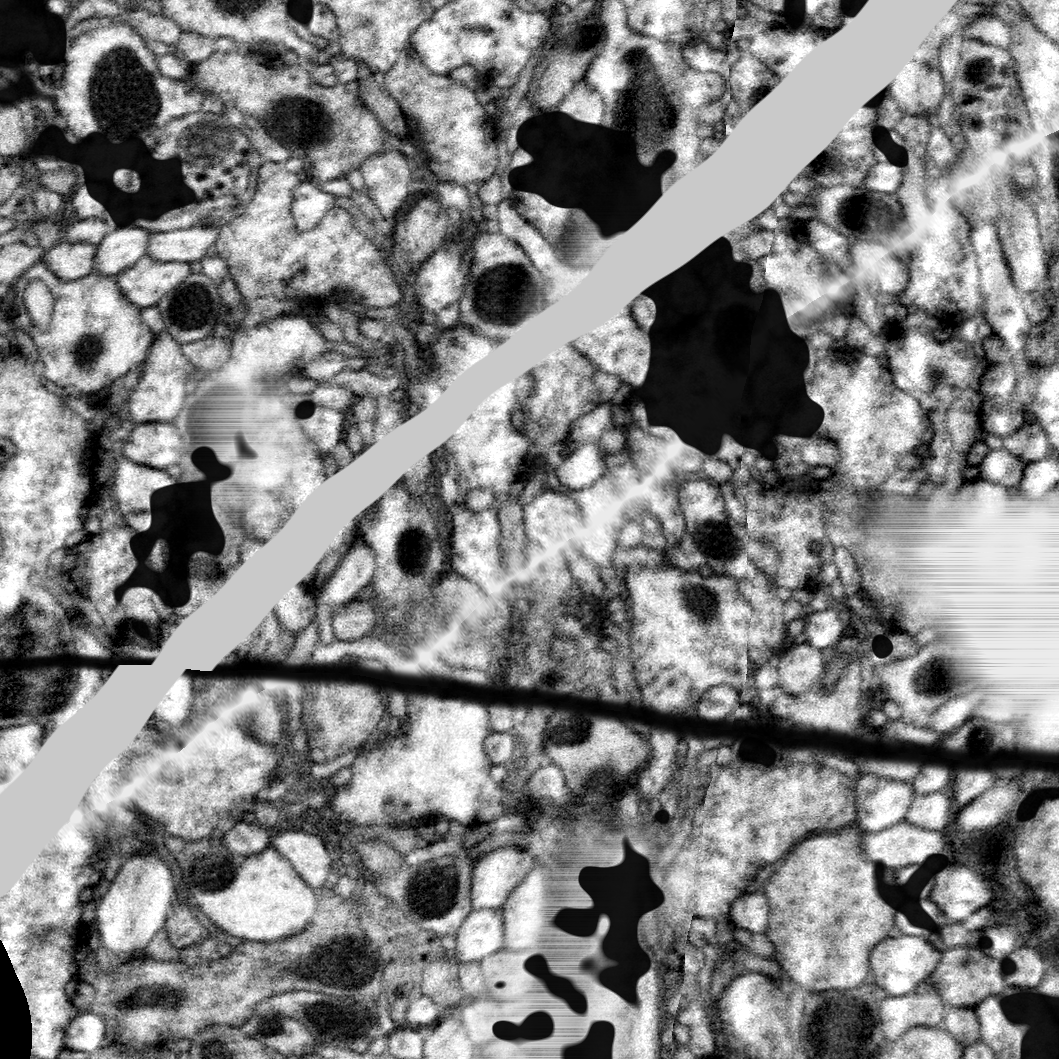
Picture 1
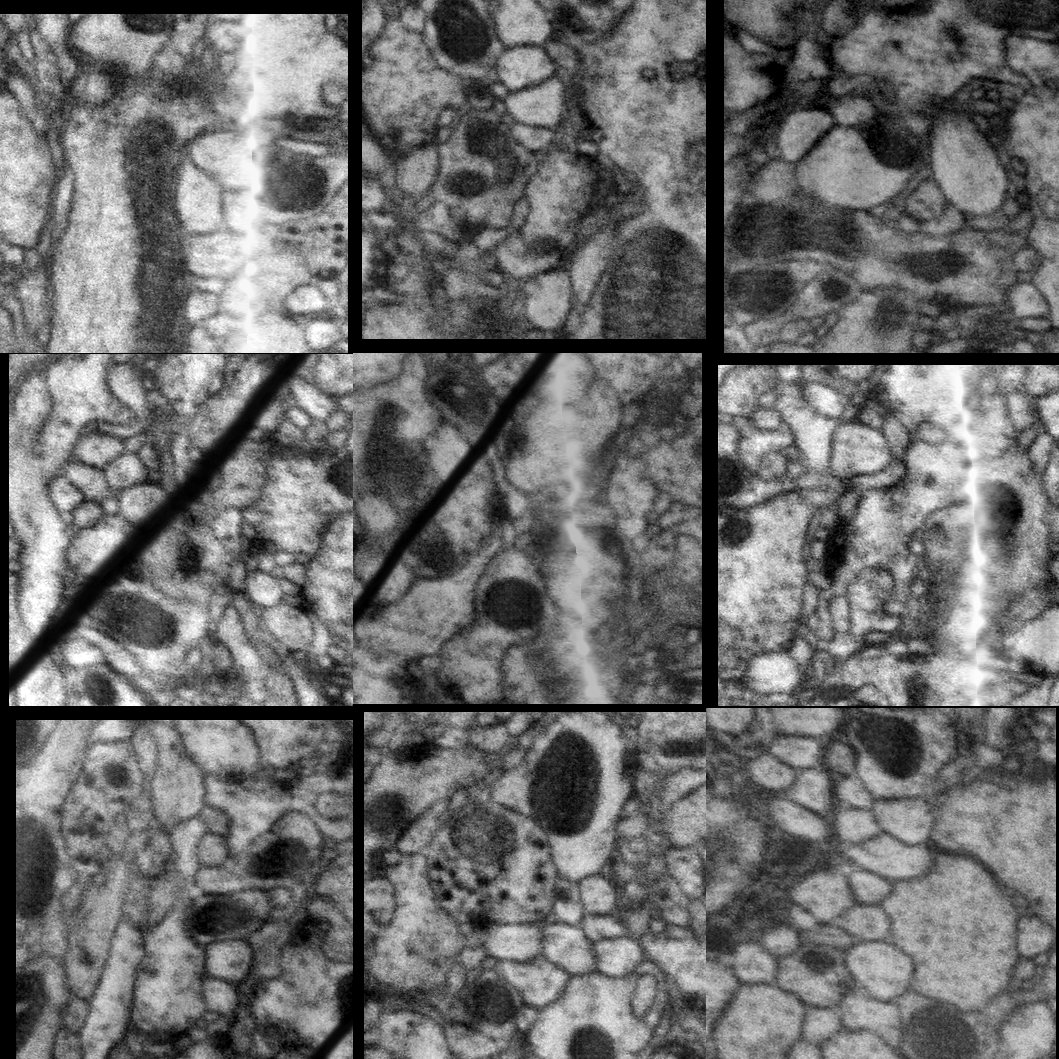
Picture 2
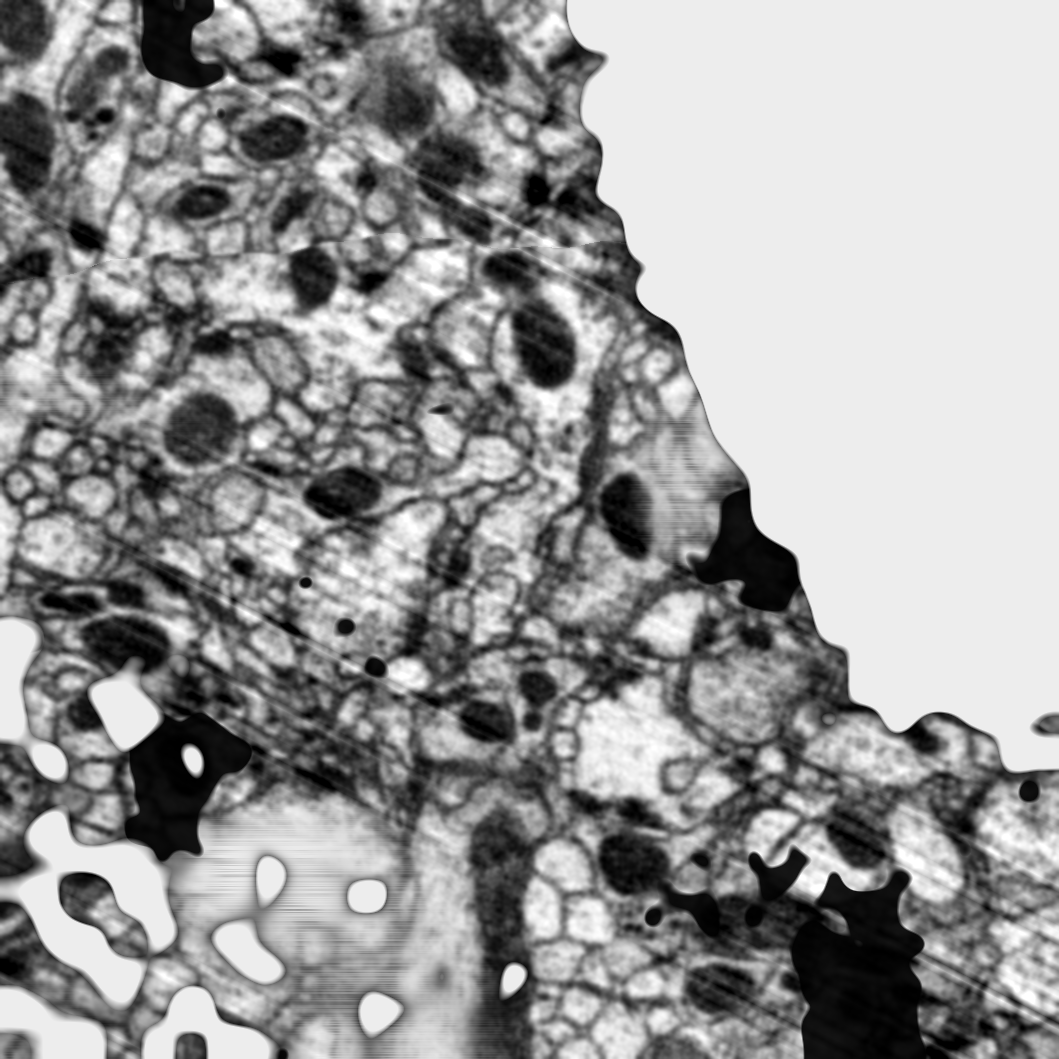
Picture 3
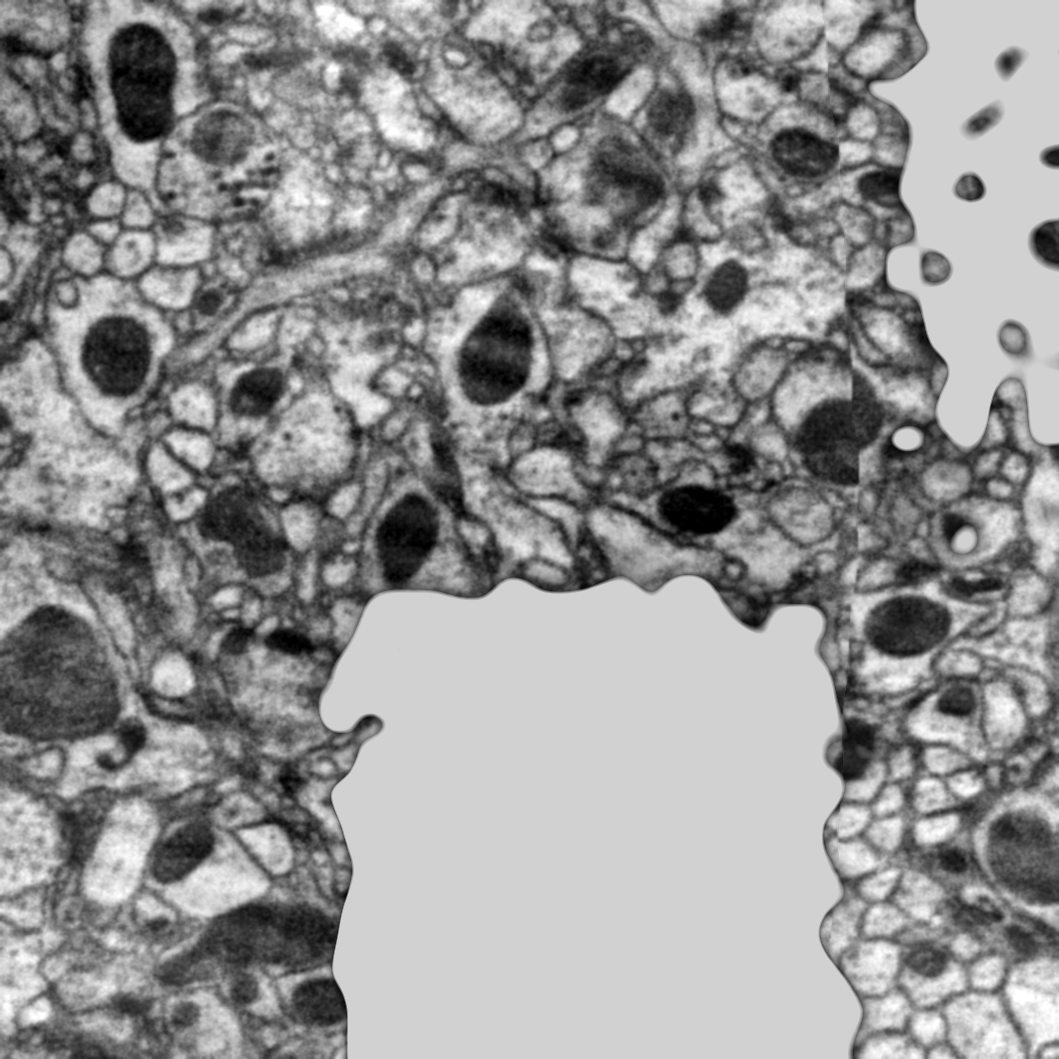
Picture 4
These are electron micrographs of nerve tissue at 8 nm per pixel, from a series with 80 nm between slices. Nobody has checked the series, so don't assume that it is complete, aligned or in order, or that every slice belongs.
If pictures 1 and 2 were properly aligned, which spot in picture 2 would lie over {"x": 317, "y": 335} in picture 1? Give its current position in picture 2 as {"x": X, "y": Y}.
{"x": 369, "y": 1031}

